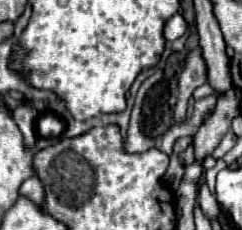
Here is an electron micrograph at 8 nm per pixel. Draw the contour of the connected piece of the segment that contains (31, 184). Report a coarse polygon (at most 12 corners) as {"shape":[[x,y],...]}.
{"shape":[[33,175],[19,193],[35,205],[43,205],[45,191],[41,181]]}

